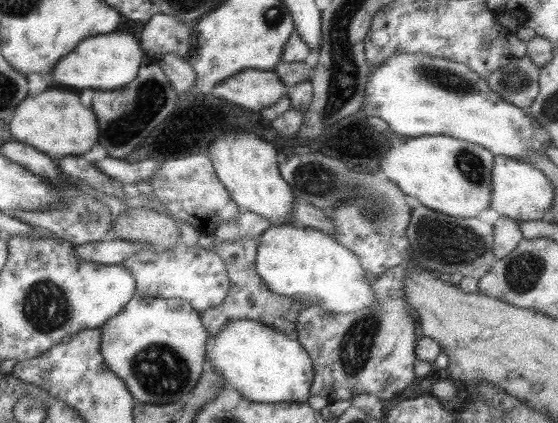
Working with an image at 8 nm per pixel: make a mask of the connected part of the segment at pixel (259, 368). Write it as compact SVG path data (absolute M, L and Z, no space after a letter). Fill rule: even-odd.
M233 321L225 324L225 327L210 341L213 347L207 349L206 357L211 368L225 380L226 387L236 389L247 400L268 404L301 403L307 402L311 397L310 387L315 375L313 361L301 346L295 332L290 334L280 332L257 321Z

